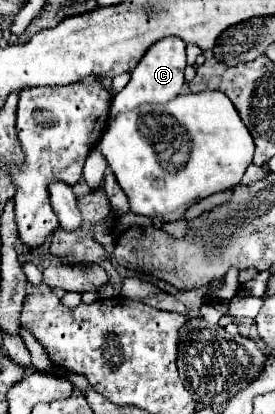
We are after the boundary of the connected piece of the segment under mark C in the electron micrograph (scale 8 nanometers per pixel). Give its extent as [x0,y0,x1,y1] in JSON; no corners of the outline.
[110,37,186,118]

